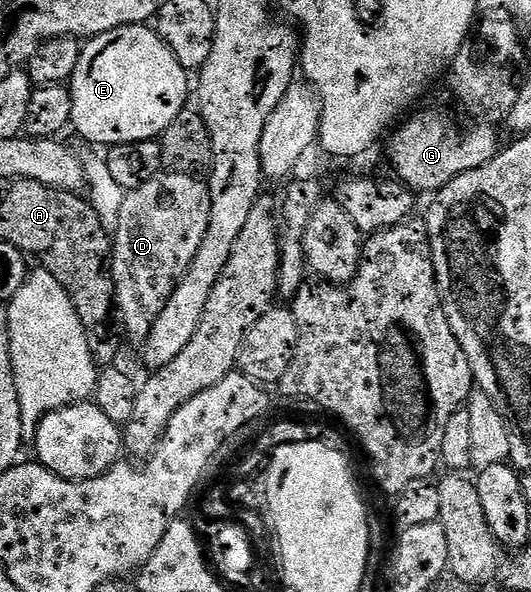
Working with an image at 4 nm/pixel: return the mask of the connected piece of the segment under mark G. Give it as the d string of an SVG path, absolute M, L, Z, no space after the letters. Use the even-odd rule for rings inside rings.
M423 111L420 115L414 115L390 136L391 167L396 171L394 174L398 182L412 192L439 191L461 173L469 173L481 165L491 163L501 150L494 126L475 125L472 131L463 132L461 128L455 127L449 116L439 111Z

